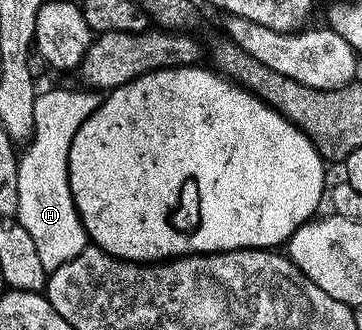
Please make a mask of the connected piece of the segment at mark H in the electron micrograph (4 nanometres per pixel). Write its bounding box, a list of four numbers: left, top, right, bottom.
[16,89,102,273]

